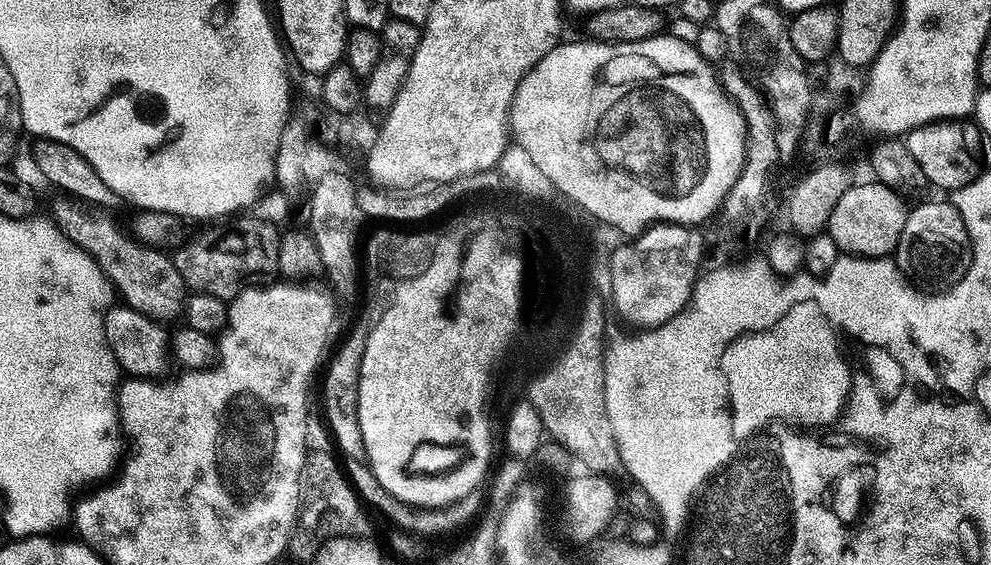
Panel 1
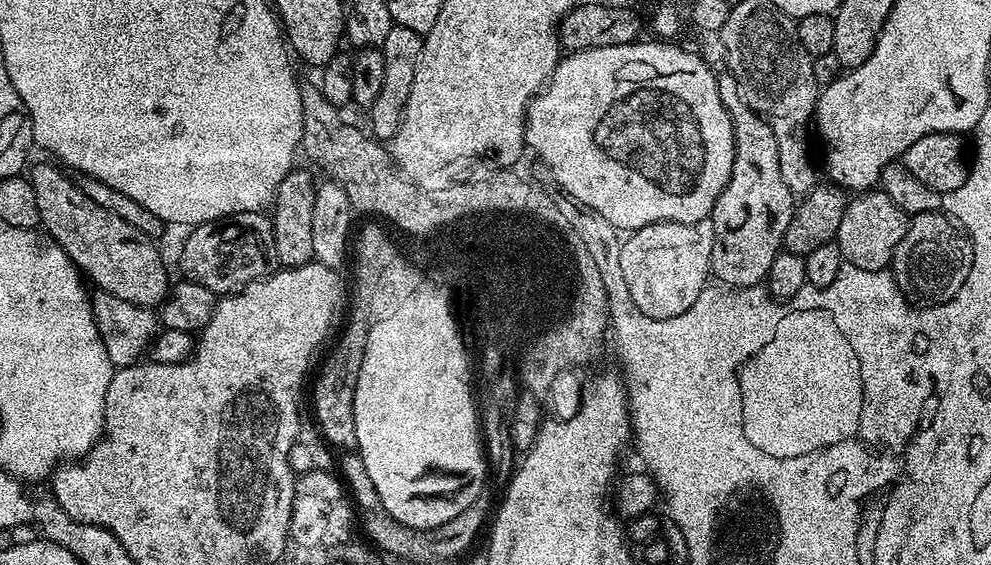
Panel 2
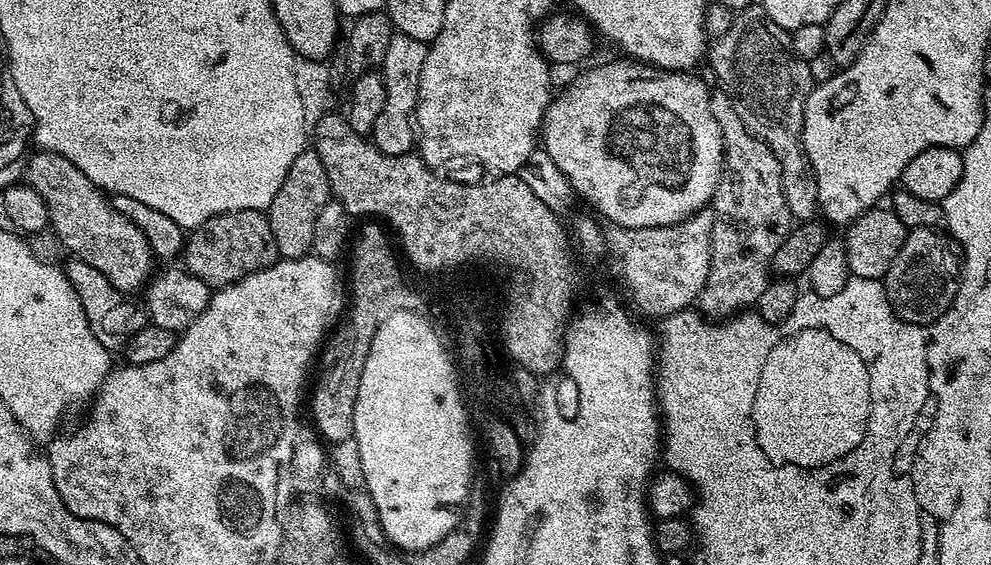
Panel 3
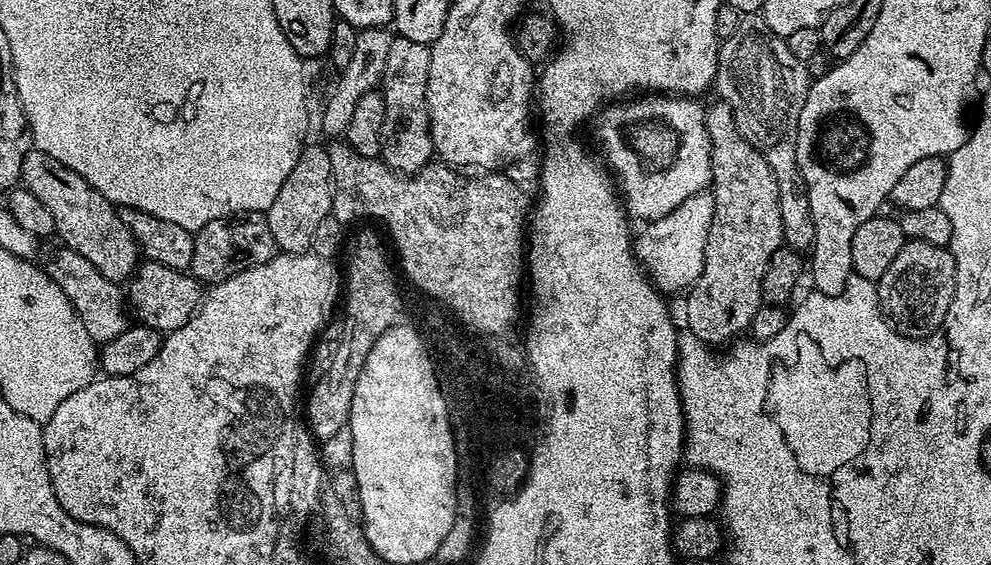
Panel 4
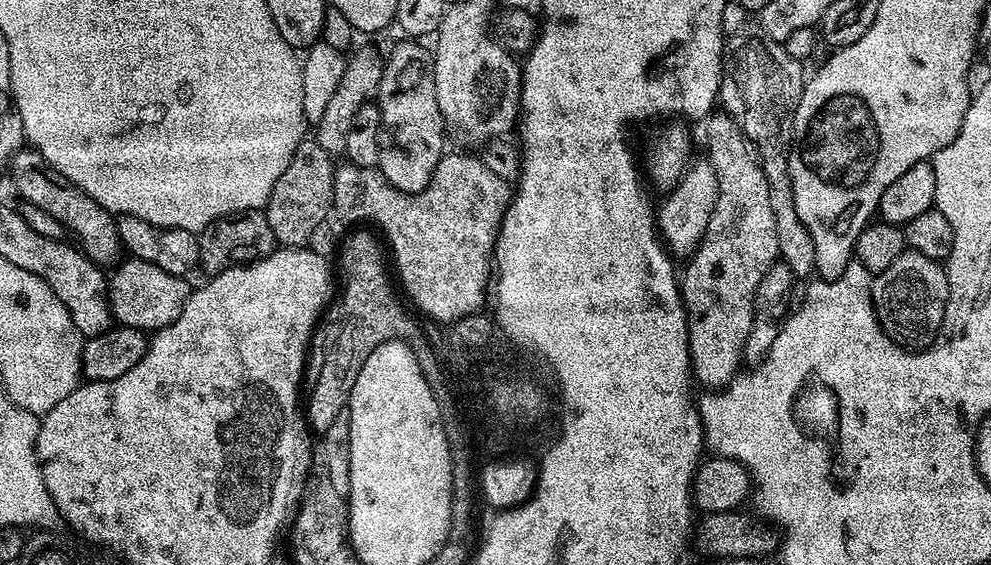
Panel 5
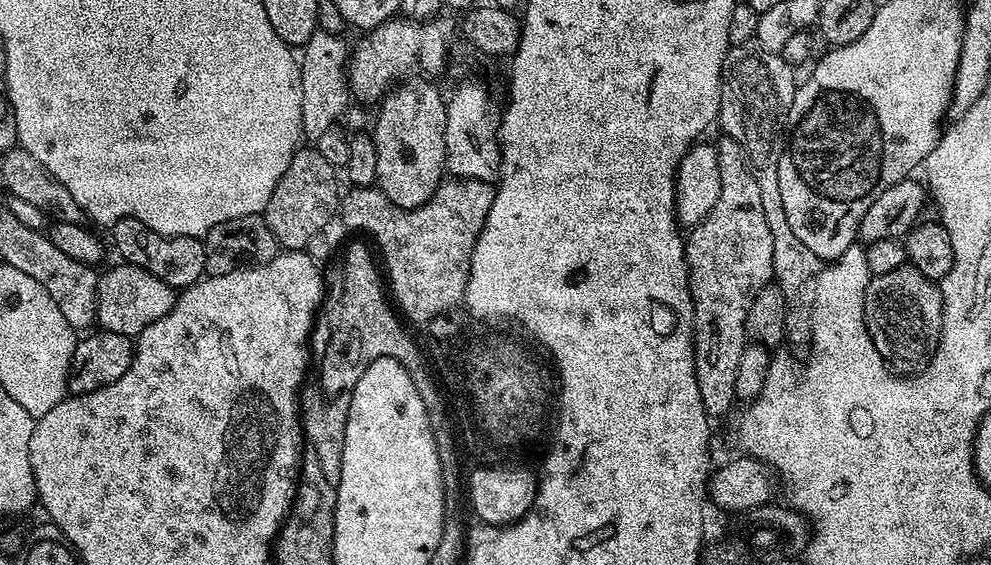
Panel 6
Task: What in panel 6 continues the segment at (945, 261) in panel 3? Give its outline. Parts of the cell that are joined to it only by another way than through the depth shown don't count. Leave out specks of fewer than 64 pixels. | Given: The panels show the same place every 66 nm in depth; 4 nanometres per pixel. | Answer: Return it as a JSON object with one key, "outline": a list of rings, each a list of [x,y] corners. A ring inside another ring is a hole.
{"outline":[[[907,262],[898,270],[890,270],[890,274],[872,276],[866,286],[864,320],[868,323],[868,332],[880,355],[893,365],[909,364],[912,367],[909,369],[923,369],[940,341],[943,313],[941,285]]]}

